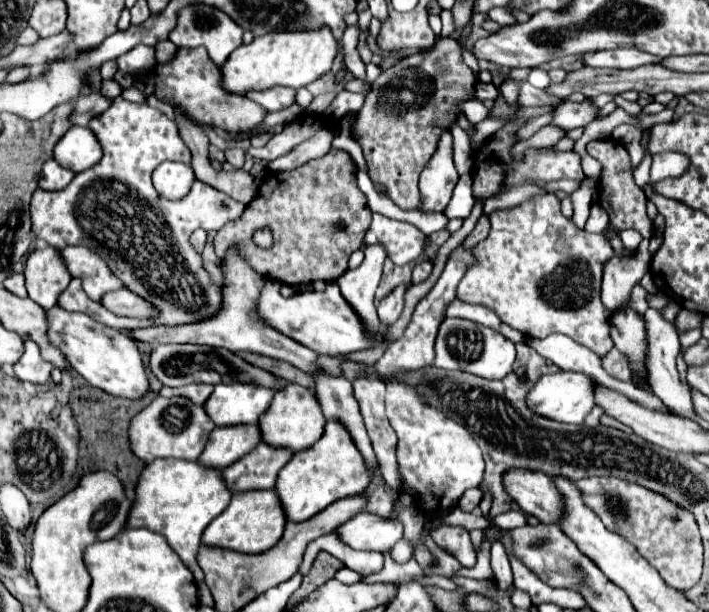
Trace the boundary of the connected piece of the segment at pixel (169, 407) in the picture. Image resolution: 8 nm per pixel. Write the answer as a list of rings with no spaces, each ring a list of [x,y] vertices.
[[[157,397],[153,399],[151,405],[147,405],[139,415],[133,417],[131,429],[129,429],[131,449],[139,459],[147,463],[161,457],[195,461],[201,455],[209,439],[209,433],[213,429],[215,429],[215,423],[211,423],[211,419],[205,415],[203,405],[197,405],[187,397],[171,397],[171,399]]]

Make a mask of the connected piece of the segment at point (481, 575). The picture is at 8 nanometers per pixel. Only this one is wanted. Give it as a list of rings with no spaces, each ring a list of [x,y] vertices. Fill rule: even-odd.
[[[486,537],[482,538],[481,550],[477,554],[477,563],[473,568],[462,567],[460,570],[454,573],[460,577],[470,577],[479,580],[494,578],[494,573],[490,565],[490,550],[491,543],[489,543]]]

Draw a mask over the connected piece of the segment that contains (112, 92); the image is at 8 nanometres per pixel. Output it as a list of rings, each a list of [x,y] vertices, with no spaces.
[[[104,80],[101,87],[102,95],[113,100],[122,94],[120,85],[115,80]]]

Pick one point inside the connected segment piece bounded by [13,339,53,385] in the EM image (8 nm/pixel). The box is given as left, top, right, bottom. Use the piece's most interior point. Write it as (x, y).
(30, 367)

